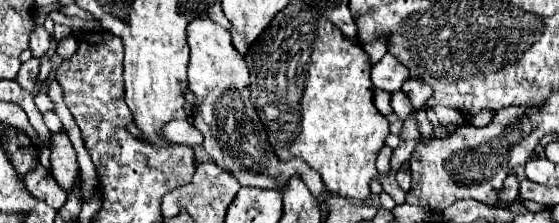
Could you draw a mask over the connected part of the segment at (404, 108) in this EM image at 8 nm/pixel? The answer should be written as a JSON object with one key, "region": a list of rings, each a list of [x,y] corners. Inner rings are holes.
{"region":[[[399,90],[399,92],[393,92],[391,96],[391,106],[393,106],[393,112],[397,114],[397,118],[401,122],[405,122],[409,118],[409,114],[413,112],[413,106],[409,104],[409,98]]]}

